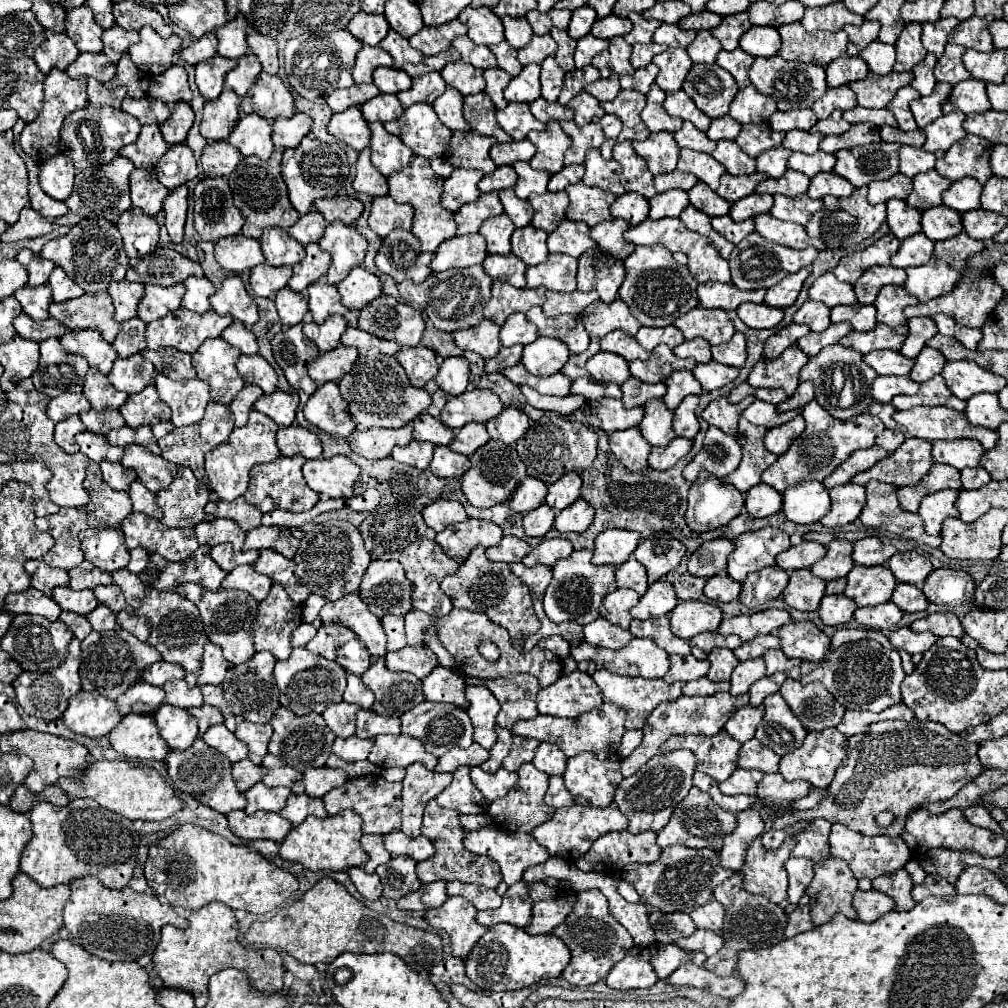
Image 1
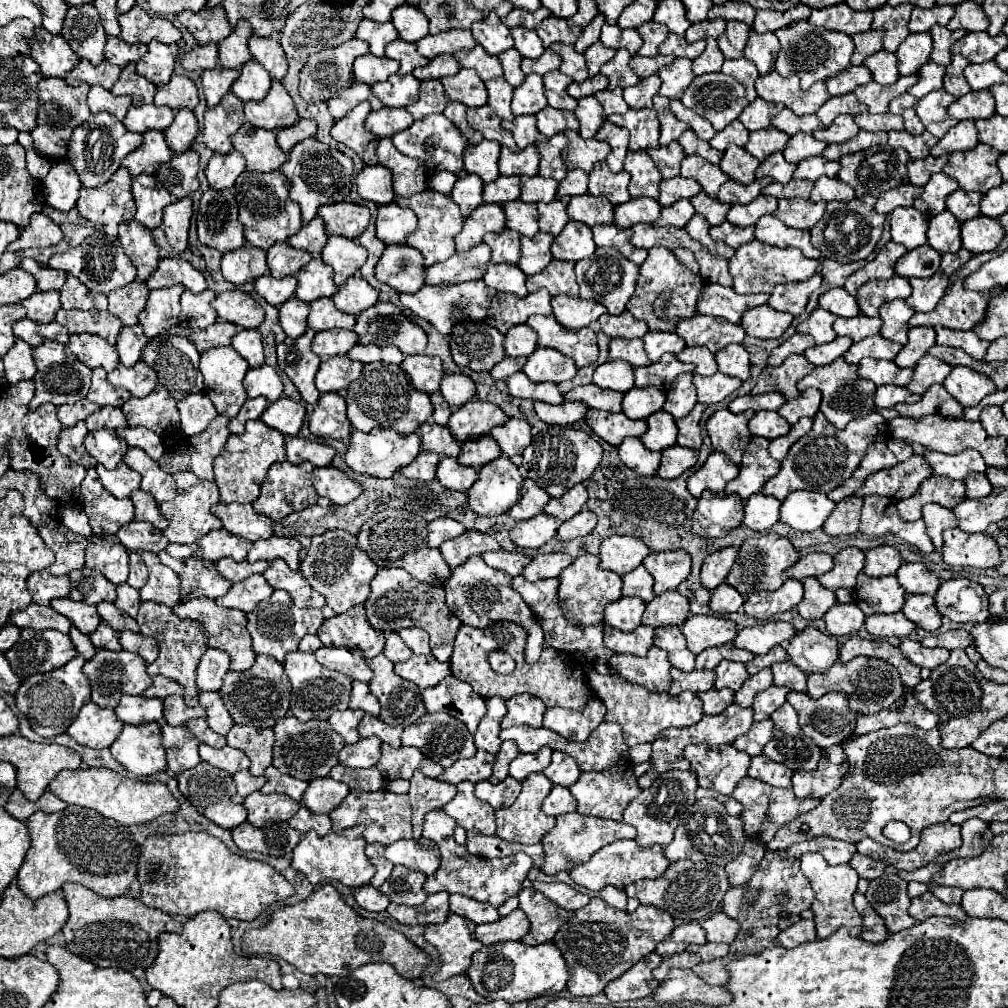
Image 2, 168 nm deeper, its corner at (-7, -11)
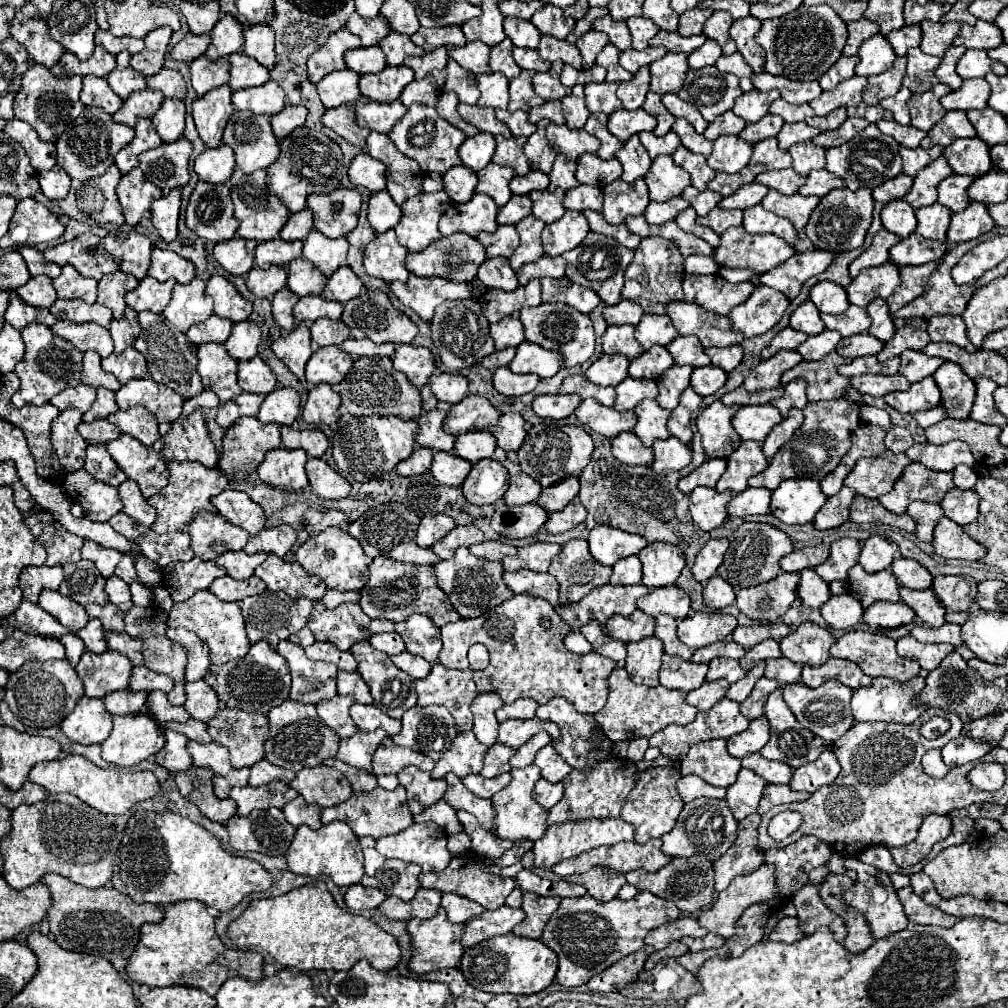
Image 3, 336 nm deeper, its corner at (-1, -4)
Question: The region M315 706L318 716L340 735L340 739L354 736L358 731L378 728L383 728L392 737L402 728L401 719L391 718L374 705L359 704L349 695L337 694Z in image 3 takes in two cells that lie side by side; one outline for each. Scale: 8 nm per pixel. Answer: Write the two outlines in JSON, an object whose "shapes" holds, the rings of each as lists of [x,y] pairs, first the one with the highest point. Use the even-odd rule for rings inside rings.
{"shapes":[[[[337,694],[333,698],[322,700],[316,704],[318,716],[322,718],[331,730],[340,735],[340,739],[354,736],[359,731],[352,720],[349,710],[355,704],[355,699],[349,695]]],[[[355,702],[350,707],[349,714],[357,724],[359,731],[374,731],[383,728],[389,737],[392,737],[402,728],[401,719],[391,718],[374,705]]]]}

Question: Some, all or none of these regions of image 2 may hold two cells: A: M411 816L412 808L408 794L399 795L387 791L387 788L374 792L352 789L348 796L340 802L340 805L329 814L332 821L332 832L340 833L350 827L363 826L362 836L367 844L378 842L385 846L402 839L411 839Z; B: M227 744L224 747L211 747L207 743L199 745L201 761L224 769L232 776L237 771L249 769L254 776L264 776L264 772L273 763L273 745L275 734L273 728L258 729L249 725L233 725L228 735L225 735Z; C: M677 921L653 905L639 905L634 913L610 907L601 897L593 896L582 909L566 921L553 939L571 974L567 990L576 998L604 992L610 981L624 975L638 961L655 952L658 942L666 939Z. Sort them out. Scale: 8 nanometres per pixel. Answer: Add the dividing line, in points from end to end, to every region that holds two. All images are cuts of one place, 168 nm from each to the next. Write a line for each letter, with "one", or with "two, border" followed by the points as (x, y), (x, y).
A: one
B: two, border (226, 744), (239, 748), (249, 758), (249, 768)
C: one

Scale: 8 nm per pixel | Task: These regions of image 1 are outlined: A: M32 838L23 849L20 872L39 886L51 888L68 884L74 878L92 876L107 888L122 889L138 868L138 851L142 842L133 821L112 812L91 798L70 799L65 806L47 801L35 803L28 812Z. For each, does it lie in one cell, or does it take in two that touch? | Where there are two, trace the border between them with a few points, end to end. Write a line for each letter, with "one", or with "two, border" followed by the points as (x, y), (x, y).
A: one

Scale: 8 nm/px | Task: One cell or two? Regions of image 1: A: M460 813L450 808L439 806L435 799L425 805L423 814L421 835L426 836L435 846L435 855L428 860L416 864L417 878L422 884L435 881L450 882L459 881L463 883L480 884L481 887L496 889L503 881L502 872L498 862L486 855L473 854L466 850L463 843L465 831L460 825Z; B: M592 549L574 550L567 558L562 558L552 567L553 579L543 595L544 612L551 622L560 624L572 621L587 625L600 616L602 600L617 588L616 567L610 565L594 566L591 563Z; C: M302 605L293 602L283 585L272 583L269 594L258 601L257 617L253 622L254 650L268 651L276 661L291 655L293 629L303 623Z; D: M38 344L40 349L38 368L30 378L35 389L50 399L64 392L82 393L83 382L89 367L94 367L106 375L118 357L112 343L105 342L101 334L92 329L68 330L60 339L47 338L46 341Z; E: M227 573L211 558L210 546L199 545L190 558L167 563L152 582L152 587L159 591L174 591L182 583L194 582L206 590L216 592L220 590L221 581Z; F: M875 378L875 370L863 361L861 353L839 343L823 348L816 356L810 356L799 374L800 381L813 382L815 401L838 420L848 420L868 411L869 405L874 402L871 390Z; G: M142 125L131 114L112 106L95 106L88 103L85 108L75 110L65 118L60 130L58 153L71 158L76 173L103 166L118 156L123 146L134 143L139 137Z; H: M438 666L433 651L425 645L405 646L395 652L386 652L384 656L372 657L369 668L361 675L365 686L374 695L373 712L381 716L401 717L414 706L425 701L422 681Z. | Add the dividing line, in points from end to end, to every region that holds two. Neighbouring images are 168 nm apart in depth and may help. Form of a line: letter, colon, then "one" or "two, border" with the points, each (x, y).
A: one
B: one
C: one
D: two, border (60, 339), (60, 345), (64, 349), (83, 356), (90, 366)
E: one
F: one
G: one
H: two, border (384, 656), (385, 664), (392, 671), (408, 671), (421, 681)

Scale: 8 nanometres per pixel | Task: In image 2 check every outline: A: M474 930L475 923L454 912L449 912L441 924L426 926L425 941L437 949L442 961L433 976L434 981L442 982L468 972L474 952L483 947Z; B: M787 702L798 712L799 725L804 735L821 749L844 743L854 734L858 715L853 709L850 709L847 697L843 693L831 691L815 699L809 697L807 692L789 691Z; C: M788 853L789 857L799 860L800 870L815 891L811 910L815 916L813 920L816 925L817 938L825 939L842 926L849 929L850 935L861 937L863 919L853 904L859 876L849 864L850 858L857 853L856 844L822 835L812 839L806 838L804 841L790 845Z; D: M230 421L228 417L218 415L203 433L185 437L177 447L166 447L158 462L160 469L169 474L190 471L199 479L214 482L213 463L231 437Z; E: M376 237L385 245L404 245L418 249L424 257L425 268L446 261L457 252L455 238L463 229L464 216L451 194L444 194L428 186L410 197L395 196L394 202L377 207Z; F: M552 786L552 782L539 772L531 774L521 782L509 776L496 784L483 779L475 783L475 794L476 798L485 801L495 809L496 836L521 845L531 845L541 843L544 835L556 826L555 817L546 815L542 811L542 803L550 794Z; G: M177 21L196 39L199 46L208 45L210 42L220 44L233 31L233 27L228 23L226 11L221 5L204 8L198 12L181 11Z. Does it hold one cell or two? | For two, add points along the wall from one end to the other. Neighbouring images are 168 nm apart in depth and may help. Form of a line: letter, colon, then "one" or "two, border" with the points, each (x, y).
A: one
B: one
C: two, border (799, 860), (806, 852), (815, 851), (829, 864), (848, 863)
D: one
E: two, border (394, 202), (399, 206), (408, 207), (416, 218), (416, 227), (405, 239), (406, 243)
F: two, border (521, 782), (517, 797), (508, 806), (495, 810)
G: one

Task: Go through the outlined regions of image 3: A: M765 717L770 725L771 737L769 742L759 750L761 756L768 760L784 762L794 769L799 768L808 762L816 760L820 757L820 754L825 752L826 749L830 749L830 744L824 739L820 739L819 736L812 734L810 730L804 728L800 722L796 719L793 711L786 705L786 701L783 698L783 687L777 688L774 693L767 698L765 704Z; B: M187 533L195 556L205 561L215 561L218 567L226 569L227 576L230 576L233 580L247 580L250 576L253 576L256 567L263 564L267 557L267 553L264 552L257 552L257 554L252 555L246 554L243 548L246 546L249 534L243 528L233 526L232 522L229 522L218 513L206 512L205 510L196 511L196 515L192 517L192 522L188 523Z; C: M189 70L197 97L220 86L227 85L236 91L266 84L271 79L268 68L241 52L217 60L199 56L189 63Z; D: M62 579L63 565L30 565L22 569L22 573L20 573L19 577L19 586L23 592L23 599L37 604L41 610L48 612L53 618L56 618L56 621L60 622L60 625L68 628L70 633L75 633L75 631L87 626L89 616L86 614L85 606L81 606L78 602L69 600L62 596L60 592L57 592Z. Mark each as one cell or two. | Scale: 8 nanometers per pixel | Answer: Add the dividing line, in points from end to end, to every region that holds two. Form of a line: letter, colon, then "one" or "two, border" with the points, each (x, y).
A: one
B: two, border (242, 549), (229, 549), (214, 560)
C: two, border (227, 57), (228, 71), (227, 85)
D: two, border (56, 591), (44, 589), (39, 594), (38, 604)

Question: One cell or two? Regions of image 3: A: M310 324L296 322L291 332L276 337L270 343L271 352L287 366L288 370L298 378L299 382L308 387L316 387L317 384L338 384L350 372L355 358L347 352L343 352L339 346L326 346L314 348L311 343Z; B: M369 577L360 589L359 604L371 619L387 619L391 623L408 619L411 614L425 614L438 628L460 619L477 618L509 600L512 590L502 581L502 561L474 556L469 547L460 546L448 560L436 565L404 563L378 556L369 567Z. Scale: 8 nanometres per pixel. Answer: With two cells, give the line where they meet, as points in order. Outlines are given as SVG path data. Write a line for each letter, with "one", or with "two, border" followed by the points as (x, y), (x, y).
A: two, border (314, 348), (304, 366), (305, 383)
B: two, border (434, 565), (437, 586), (463, 618)

